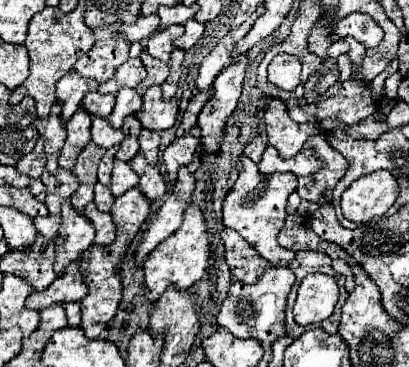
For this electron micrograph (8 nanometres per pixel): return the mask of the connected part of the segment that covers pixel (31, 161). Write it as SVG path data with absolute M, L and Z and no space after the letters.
M38 137L36 147L34 147L34 149L32 149L28 155L24 155L24 157L22 157L22 159L16 163L16 169L18 169L20 173L26 173L30 179L38 179L38 177L42 175L44 167L46 167L44 139L42 139L42 137Z

